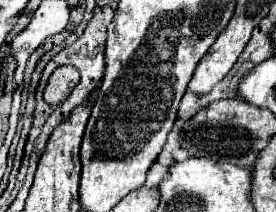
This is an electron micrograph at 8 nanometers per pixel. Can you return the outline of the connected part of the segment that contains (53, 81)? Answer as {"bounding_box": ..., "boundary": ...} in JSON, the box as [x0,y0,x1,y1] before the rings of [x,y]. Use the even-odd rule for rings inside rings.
{"bounding_box":[45,66,79,106],"boundary":[[[59,66],[51,78],[49,78],[49,84],[45,88],[45,102],[51,104],[51,106],[59,106],[71,92],[73,92],[73,86],[77,86],[79,82],[79,72],[73,68],[73,66]]]}

